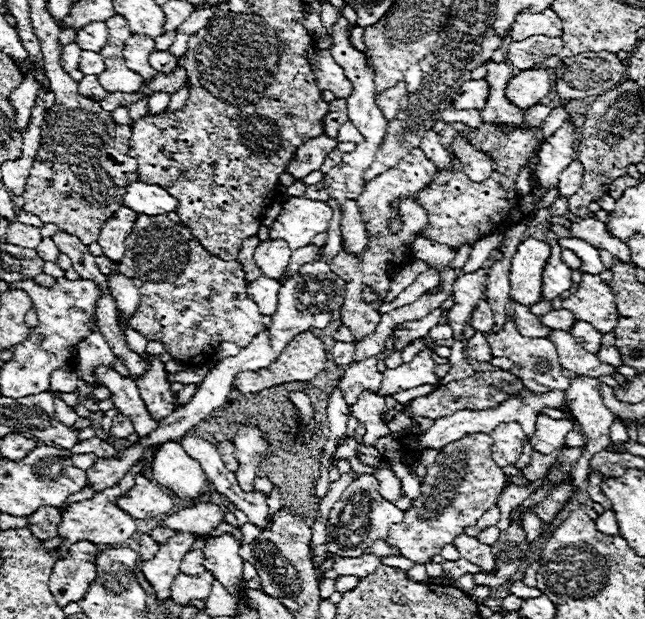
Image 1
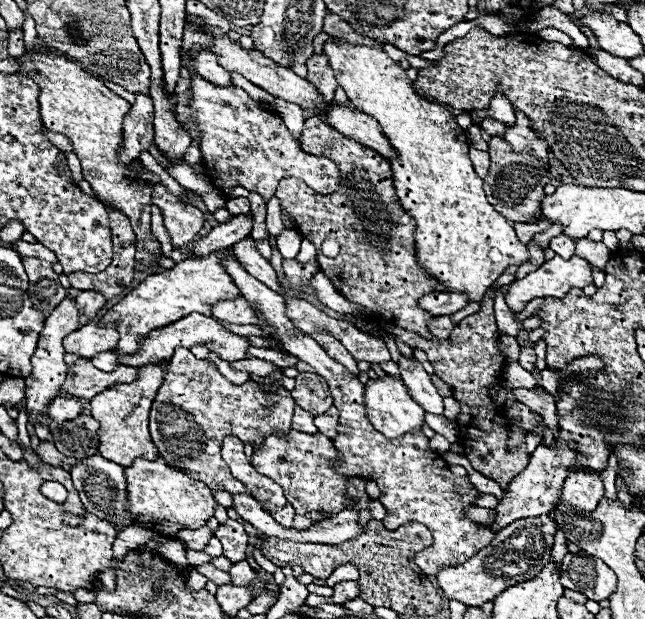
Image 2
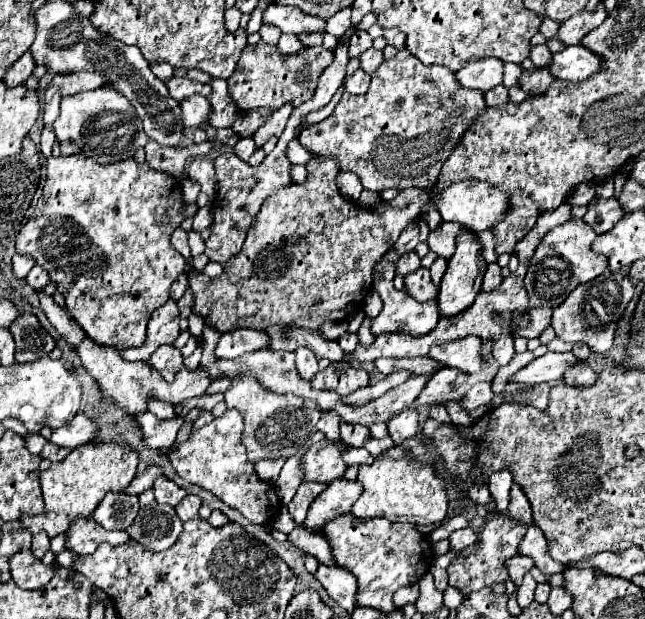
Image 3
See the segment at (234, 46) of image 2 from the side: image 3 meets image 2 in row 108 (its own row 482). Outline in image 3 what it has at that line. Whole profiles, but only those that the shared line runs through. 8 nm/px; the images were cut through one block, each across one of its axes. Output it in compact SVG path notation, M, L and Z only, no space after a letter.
M320 440L310 446L304 456L304 482L328 484L338 476L344 476L348 464L342 460L342 452L348 446L342 440Z

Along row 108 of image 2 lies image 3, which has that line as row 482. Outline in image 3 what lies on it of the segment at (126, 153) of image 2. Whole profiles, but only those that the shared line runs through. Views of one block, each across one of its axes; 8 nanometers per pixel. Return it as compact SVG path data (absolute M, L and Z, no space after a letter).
M148 466L142 474L138 474L130 484L128 484L128 488L124 490L126 494L142 494L144 490L150 490L152 488L152 484L154 484L154 480L158 478L162 474L162 468L160 466Z

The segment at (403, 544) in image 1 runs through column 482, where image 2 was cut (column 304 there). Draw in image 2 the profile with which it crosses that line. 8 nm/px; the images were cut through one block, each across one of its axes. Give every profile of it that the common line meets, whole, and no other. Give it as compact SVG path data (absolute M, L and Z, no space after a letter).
M288 432L288 434L274 434L268 436L260 448L254 450L252 466L256 472L268 476L278 486L282 486L286 500L294 506L296 514L308 514L312 510L330 510L340 512L342 506L342 490L346 488L344 476L336 474L334 466L330 466L330 460L336 458L336 450L332 442L322 434L300 434L300 432Z

